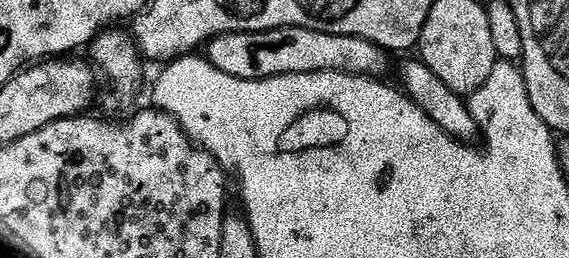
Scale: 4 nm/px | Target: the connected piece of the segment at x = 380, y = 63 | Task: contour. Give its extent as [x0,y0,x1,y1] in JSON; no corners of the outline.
[206,26,390,80]

